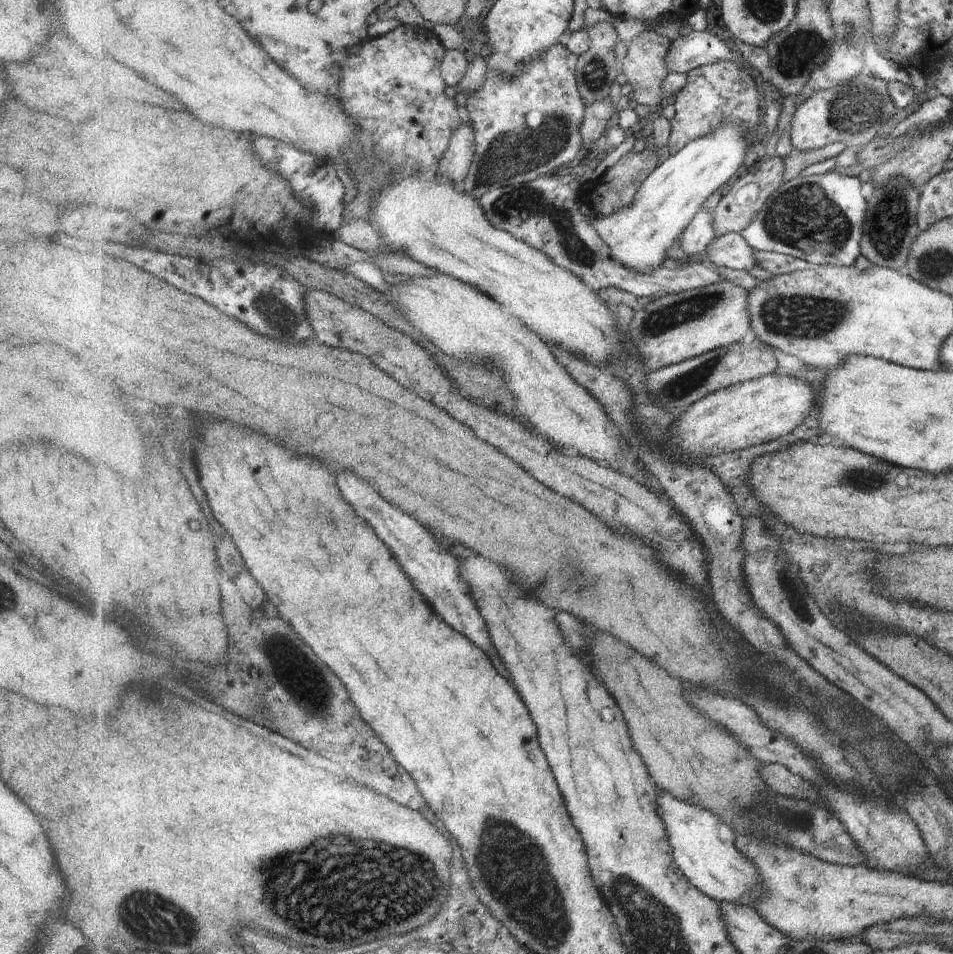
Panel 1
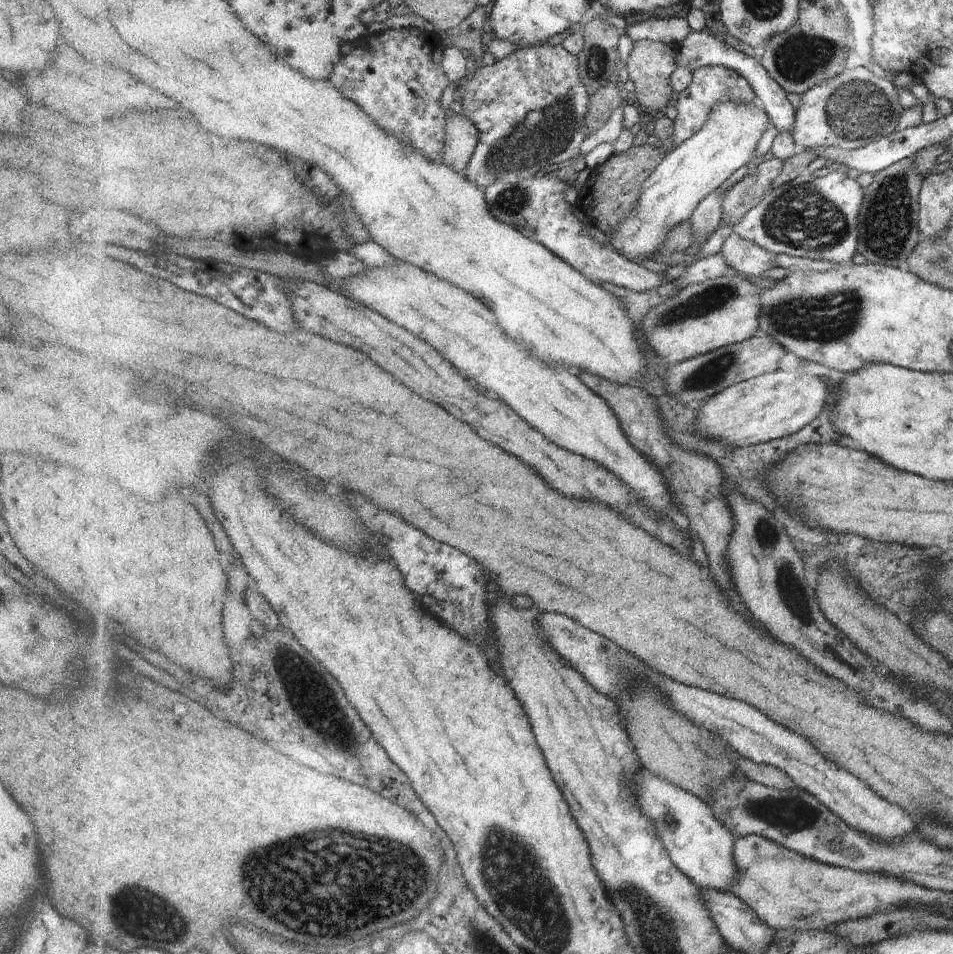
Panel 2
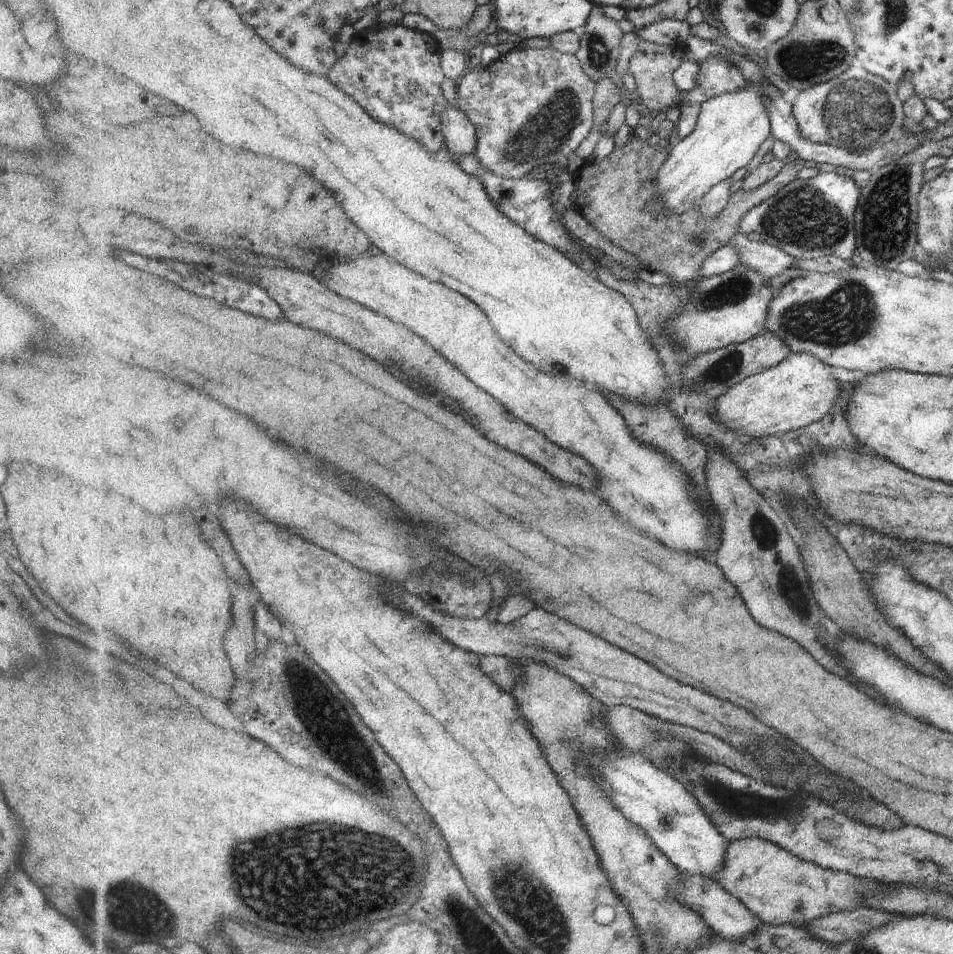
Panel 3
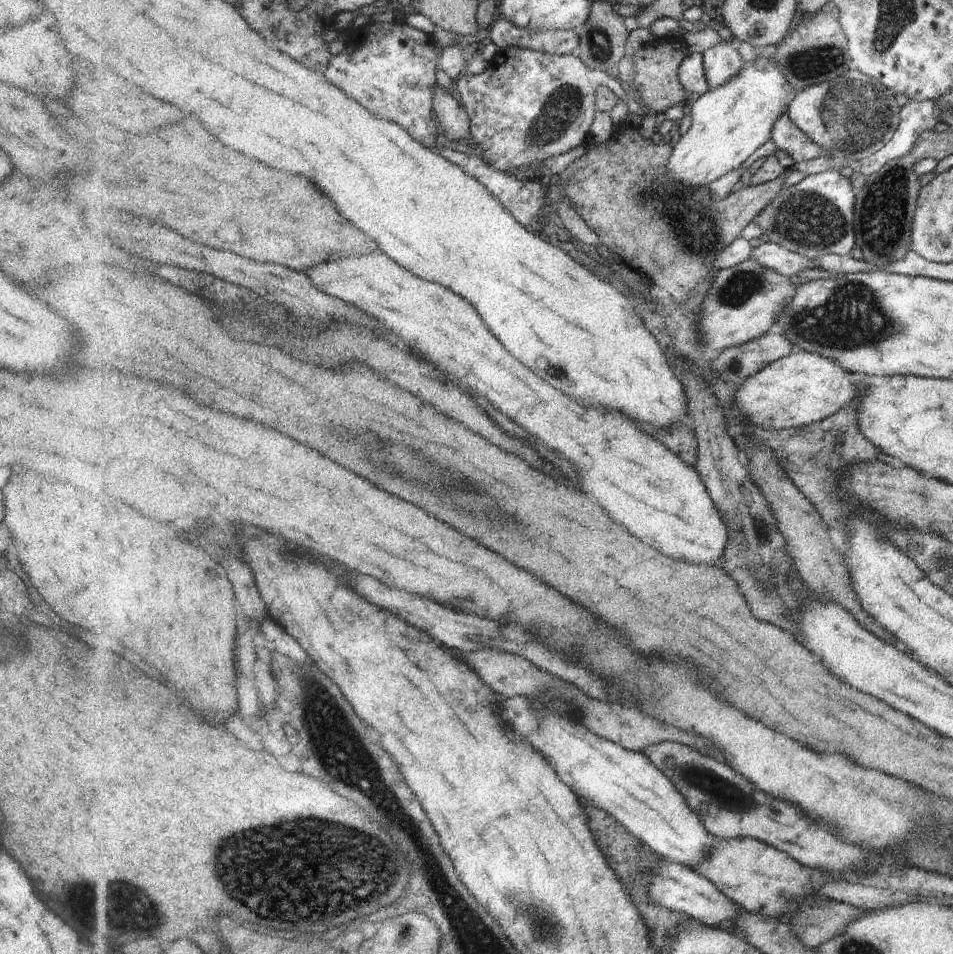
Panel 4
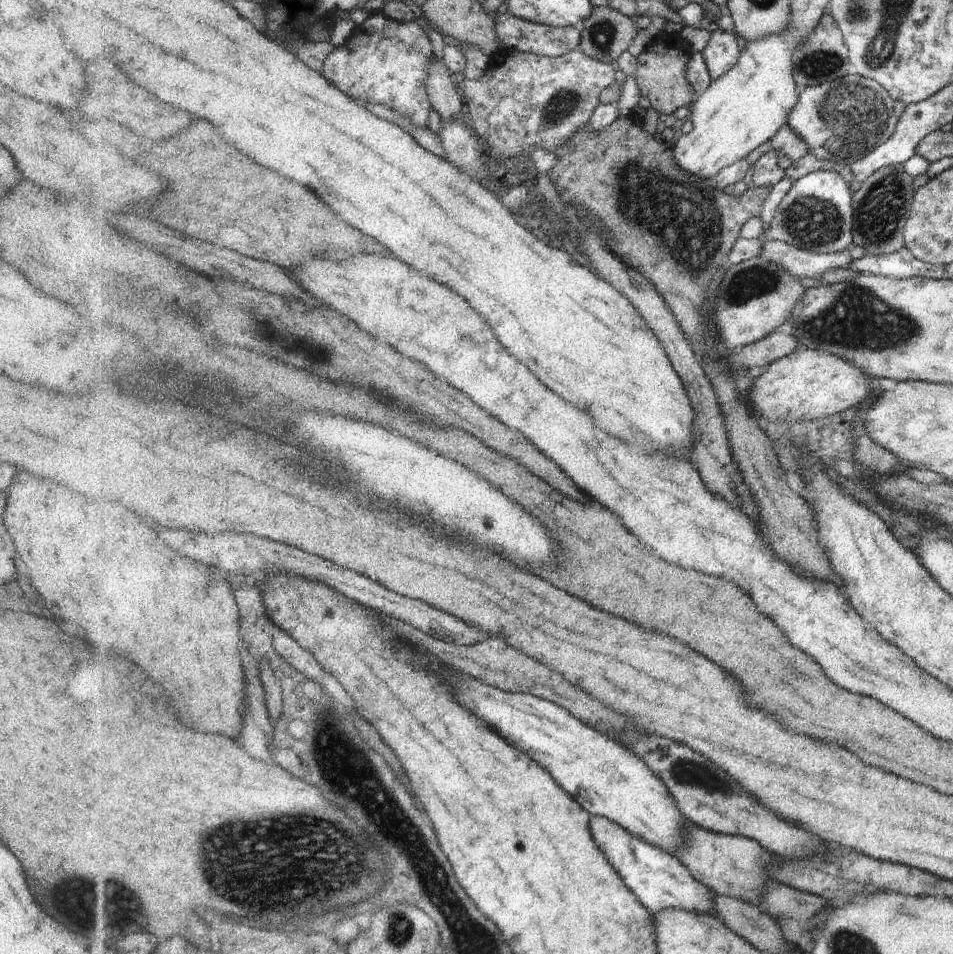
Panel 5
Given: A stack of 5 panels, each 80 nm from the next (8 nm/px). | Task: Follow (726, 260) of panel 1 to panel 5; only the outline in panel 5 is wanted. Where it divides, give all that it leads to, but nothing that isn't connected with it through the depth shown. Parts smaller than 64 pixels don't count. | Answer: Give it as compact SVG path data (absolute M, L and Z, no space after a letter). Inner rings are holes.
M769 241L763 246L761 255L769 262L781 264L783 268L787 268L801 279L816 279L817 276L830 270L851 270L851 264L855 259L851 260L849 253L843 250L832 254L818 254L811 250L802 250L787 242Z

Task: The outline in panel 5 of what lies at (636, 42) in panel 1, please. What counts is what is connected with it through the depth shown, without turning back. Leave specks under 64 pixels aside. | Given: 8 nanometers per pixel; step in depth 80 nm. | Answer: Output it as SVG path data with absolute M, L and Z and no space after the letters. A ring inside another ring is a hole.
M679 33L658 35L637 57L637 72L633 80L639 84L642 97L649 100L652 108L660 114L673 114L677 108L690 108L698 93L687 80L687 64L693 54L691 44Z

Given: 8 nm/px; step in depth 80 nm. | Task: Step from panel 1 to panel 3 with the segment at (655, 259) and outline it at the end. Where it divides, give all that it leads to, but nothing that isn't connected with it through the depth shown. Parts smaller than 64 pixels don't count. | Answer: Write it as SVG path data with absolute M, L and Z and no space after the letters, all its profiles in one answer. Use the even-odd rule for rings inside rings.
M749 80L747 88L743 90L727 92L707 100L701 104L697 128L669 151L668 160L659 172L657 184L661 202L677 214L693 208L713 186L745 168L757 156L761 144L771 135L772 123L763 96L763 84Z

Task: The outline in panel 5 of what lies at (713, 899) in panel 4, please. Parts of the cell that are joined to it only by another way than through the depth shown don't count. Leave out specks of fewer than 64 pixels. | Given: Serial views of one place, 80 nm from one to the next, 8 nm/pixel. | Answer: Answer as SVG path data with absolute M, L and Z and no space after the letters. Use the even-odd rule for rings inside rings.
M591 815L589 826L595 844L603 850L603 854L617 870L617 874L625 880L631 892L653 915L665 908L683 908L697 914L713 913L715 910L713 891L697 878L693 878L689 868L681 864L681 860L675 855L657 848L655 844L645 842L643 838L631 834L629 830L606 817Z

